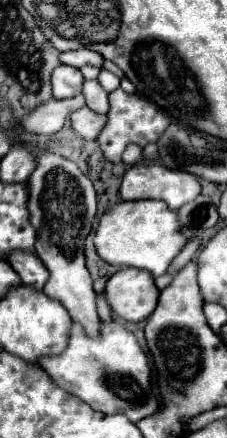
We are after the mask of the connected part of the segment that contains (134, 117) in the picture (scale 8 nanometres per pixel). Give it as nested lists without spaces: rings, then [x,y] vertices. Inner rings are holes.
[[[116,89],[116,91],[112,91],[112,115],[108,115],[108,123],[98,137],[98,143],[108,161],[122,163],[120,155],[128,143],[136,143],[140,147],[154,143],[158,139],[158,135],[168,127],[168,123],[170,123],[170,117],[164,115],[162,111],[158,111],[154,103],[150,103],[138,95],[128,95],[122,89]]]

